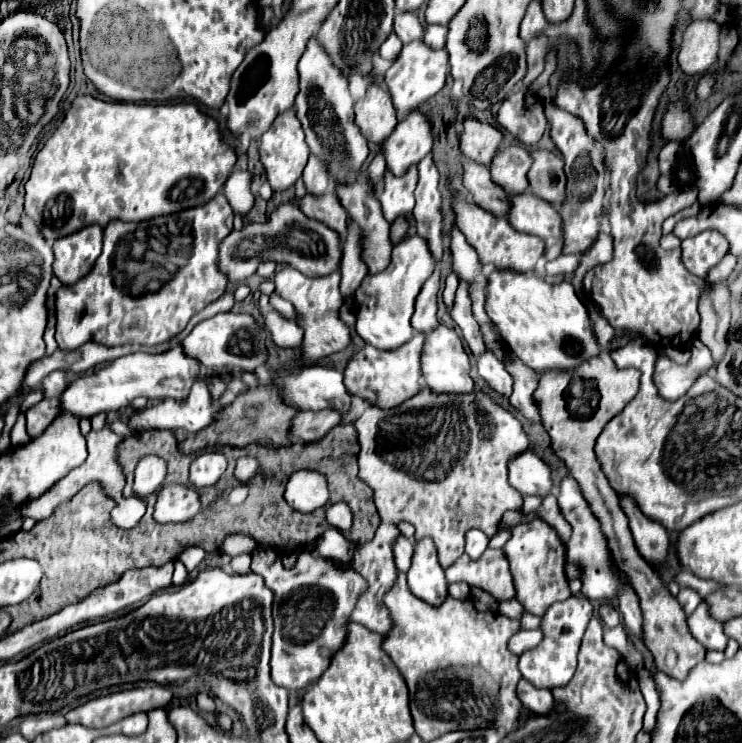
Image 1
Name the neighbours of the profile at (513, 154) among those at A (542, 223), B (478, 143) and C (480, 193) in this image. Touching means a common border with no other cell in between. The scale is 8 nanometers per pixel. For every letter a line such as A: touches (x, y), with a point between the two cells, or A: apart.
A: touches (518, 193)
B: touches (495, 153)
C: touches (496, 182)

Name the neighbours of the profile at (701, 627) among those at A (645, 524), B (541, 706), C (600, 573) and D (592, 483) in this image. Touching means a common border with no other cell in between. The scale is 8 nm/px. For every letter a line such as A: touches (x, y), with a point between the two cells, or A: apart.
A: apart
B: apart
C: apart
D: touches (692, 635)

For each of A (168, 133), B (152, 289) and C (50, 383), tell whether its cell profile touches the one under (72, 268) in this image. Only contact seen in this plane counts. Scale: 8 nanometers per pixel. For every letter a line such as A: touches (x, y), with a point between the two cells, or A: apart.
A: touches (80, 229)
B: touches (92, 264)
C: apart

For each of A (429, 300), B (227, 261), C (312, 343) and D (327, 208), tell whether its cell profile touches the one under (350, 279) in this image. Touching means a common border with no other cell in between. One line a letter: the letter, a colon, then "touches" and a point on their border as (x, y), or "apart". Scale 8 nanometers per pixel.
A: apart
B: touches (341, 256)
C: touches (339, 286)
D: touches (346, 232)

